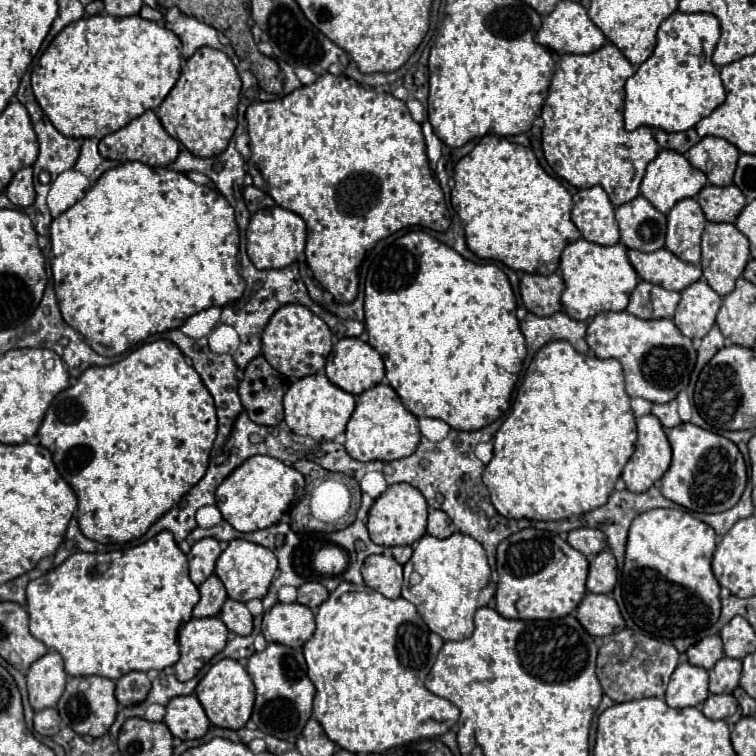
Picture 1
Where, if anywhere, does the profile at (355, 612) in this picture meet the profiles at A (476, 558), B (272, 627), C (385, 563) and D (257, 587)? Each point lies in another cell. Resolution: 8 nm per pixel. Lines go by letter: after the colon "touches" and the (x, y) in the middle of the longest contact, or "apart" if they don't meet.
A: touches (423, 619)
B: touches (313, 632)
C: touches (380, 593)
D: apart

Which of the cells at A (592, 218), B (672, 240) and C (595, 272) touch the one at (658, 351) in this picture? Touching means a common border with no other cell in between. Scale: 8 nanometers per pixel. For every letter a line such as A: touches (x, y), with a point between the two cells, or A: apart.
A: apart
B: apart
C: touches (606, 311)

